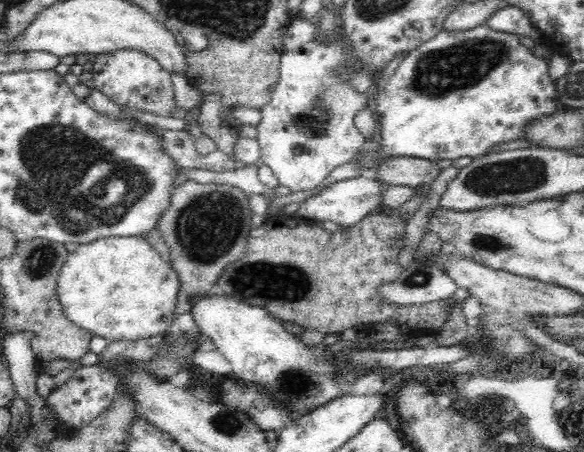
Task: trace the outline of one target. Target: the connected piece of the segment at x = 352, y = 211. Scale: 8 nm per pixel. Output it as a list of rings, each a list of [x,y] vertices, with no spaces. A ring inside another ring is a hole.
[[[352,178],[330,183],[322,190],[315,192],[304,201],[298,203],[294,216],[302,217],[309,223],[321,224],[330,221],[336,229],[347,229],[356,226],[370,212],[379,211],[382,200],[382,183],[373,178]]]

